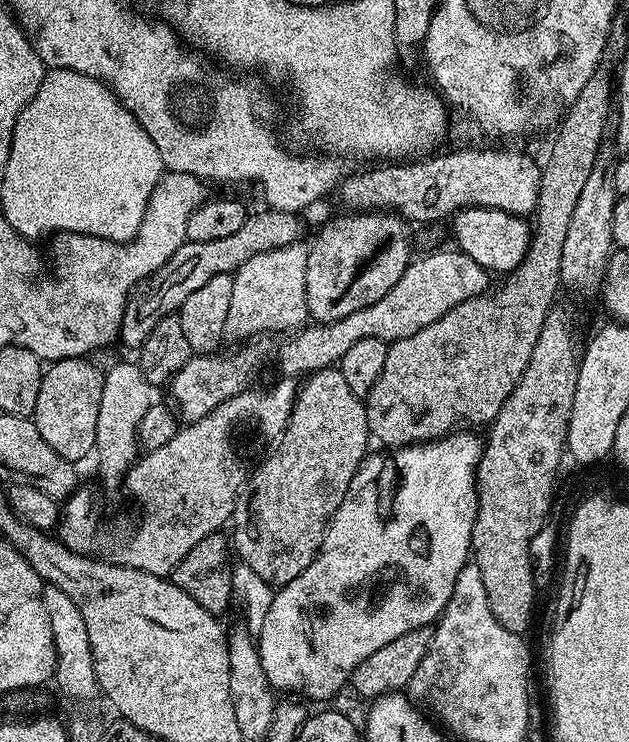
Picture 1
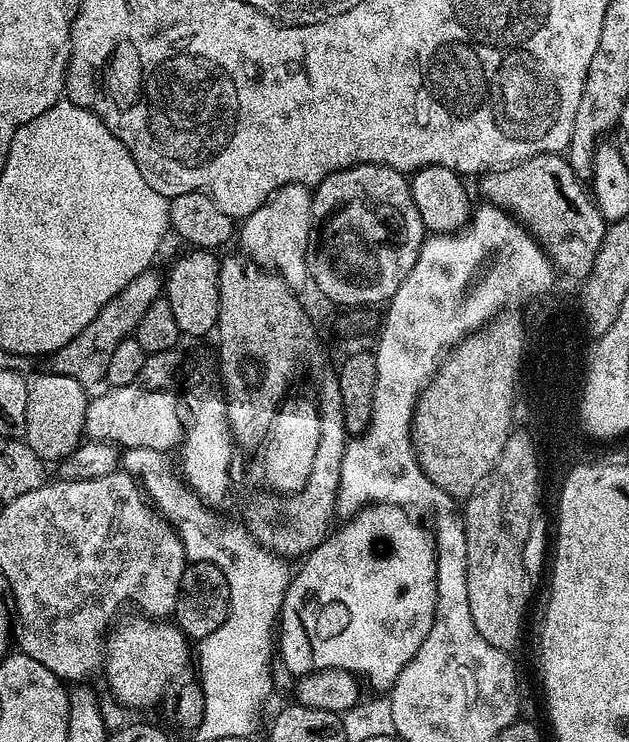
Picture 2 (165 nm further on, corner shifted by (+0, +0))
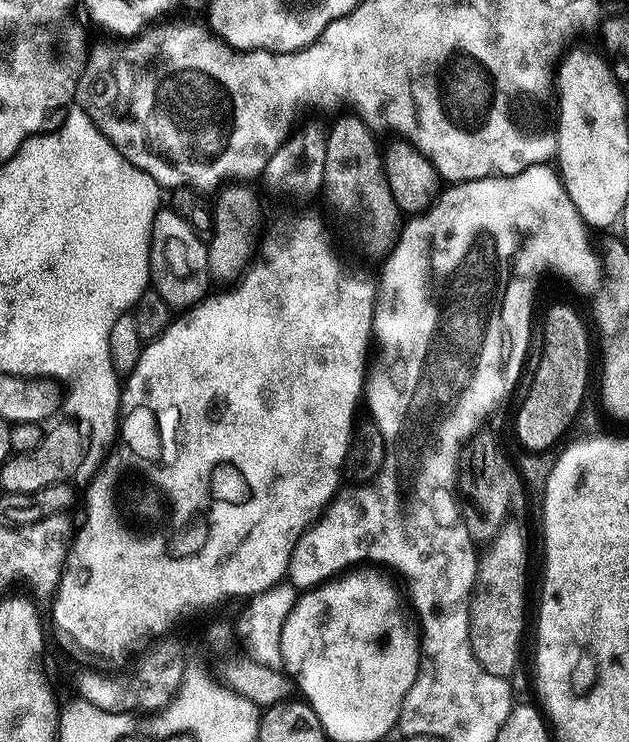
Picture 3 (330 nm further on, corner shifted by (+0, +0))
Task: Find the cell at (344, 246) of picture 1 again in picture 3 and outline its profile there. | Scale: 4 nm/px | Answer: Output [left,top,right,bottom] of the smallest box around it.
[322,114,402,261]

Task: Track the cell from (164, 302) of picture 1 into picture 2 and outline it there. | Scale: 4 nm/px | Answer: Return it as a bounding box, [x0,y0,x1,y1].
[50,270,165,386]

